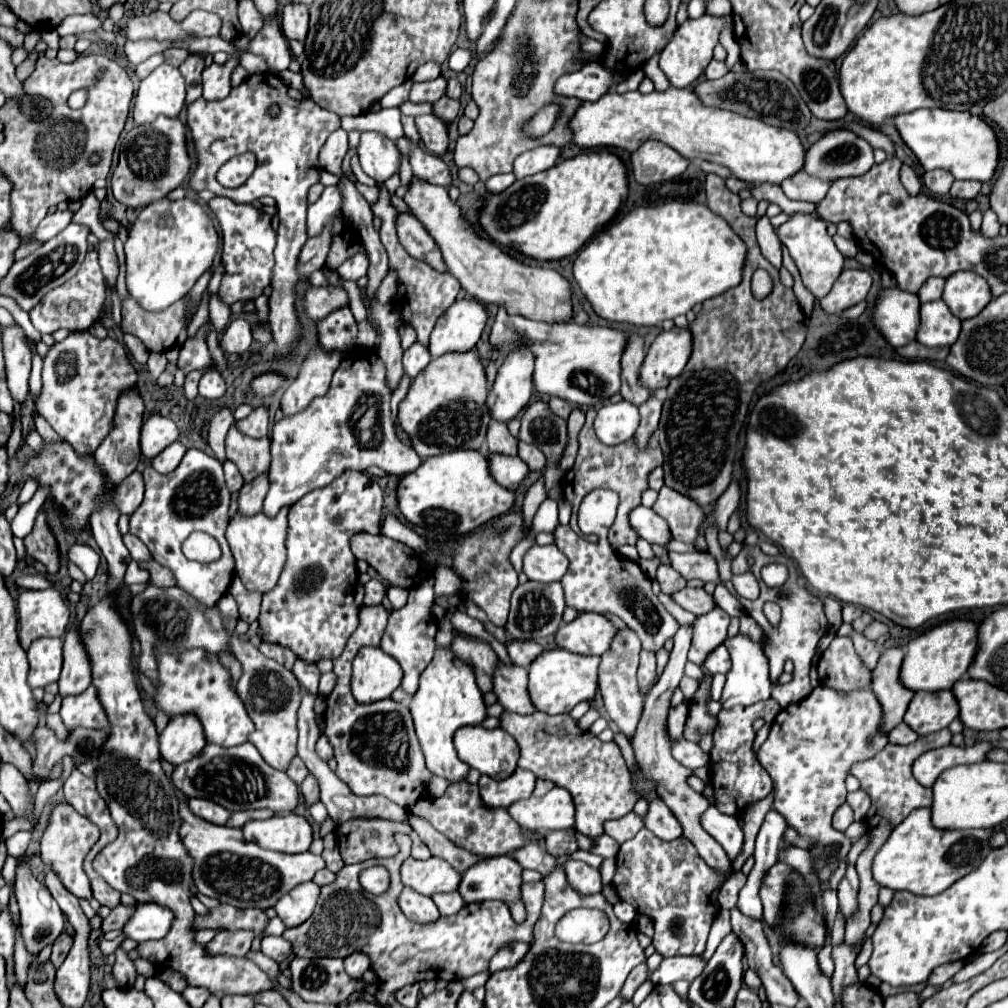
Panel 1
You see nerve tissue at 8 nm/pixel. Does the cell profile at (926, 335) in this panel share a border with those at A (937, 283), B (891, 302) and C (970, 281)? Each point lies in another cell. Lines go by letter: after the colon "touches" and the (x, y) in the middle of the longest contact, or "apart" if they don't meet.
A: touches (931, 301)
B: touches (919, 321)
C: touches (949, 309)

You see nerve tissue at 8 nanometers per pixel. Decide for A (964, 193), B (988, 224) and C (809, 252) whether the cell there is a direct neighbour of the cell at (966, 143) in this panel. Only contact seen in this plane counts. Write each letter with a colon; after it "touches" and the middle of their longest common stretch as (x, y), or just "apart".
A: touches (970, 179)
B: apart
C: apart

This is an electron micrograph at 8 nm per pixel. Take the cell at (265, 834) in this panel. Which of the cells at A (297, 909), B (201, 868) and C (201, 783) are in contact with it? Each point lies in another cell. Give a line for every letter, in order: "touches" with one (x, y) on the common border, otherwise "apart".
A: apart
B: touches (269, 849)
C: touches (282, 814)

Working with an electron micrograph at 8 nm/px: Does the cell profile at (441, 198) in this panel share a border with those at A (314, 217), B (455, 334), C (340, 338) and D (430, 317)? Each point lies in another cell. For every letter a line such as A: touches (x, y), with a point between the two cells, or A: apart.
A: apart
B: touches (480, 301)
C: apart
D: touches (454, 277)

